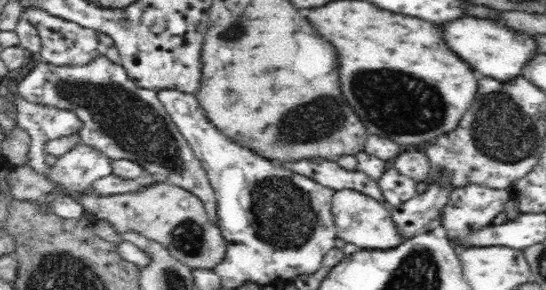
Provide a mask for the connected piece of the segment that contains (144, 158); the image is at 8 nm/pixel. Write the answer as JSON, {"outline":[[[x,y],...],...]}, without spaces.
{"outline":[[[102,48],[84,64],[55,66],[40,62],[18,83],[17,93],[38,106],[72,112],[80,120],[78,132],[83,145],[97,149],[104,157],[110,160],[130,160],[142,167],[146,174],[156,176],[157,181],[170,182],[194,194],[204,204],[210,224],[219,229],[218,200],[203,163],[196,157],[195,151],[174,123],[165,105],[157,98],[156,91],[140,87],[136,80],[128,76],[127,68],[122,63],[108,59]]]}

